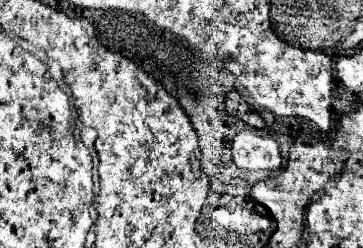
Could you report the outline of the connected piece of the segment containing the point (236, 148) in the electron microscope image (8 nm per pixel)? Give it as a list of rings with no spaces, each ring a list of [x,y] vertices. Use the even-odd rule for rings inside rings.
[[[238,132],[232,144],[234,164],[246,170],[278,170],[282,164],[278,142],[254,132]]]

